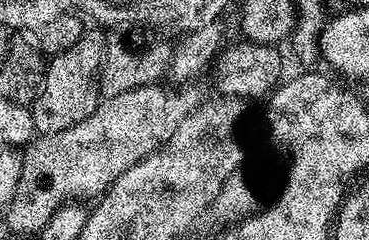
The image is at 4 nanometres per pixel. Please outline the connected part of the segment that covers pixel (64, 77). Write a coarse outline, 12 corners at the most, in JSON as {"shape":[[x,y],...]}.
{"shape":[[54,53],[31,104],[37,134],[87,120],[103,57]]}

